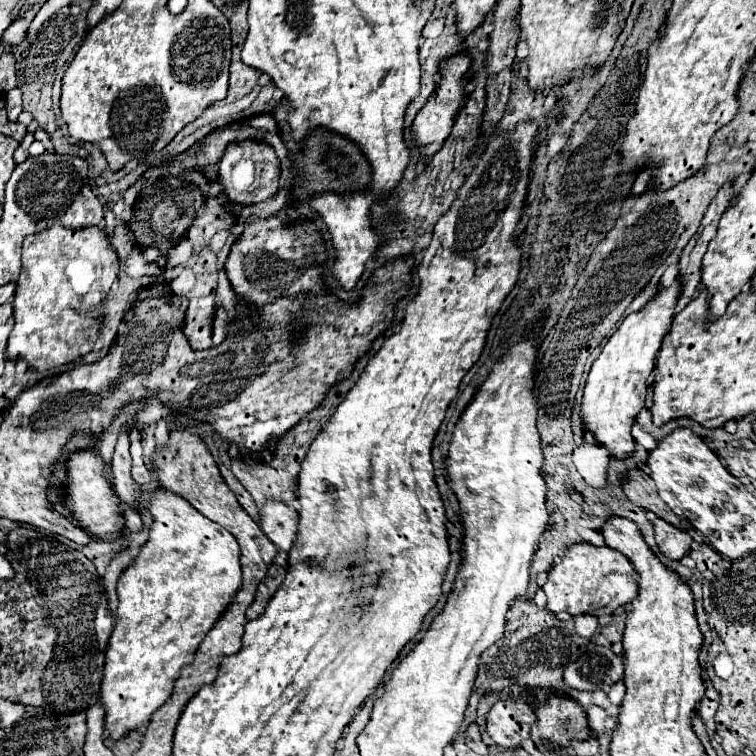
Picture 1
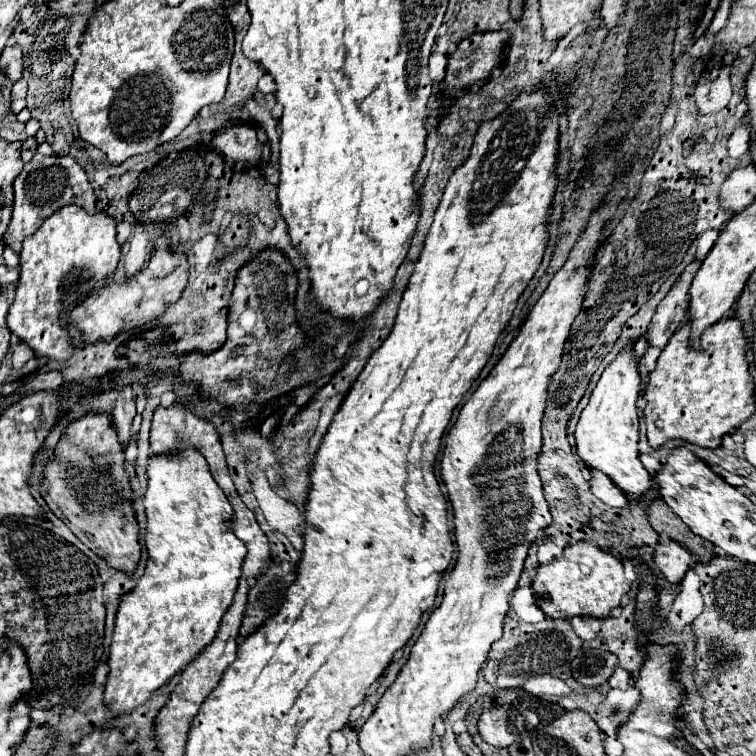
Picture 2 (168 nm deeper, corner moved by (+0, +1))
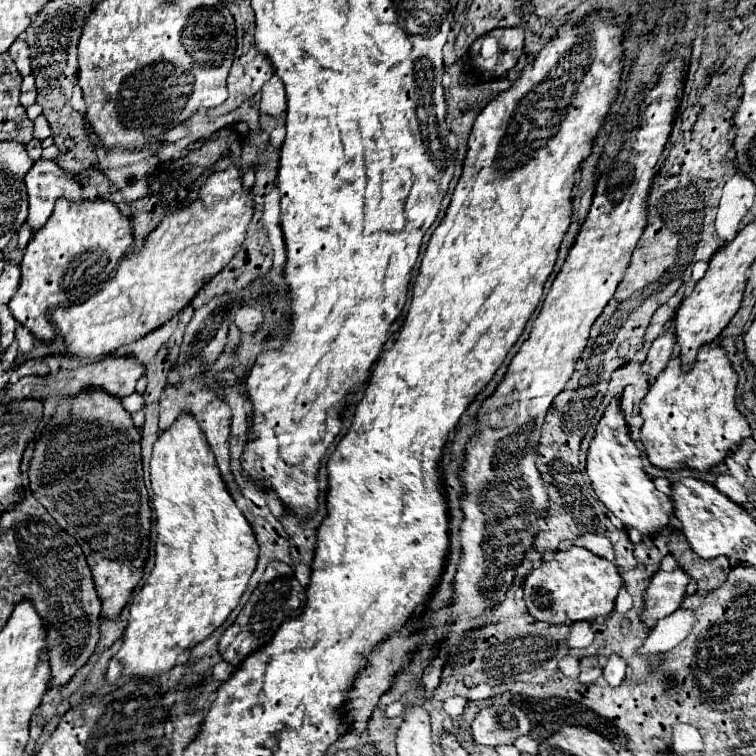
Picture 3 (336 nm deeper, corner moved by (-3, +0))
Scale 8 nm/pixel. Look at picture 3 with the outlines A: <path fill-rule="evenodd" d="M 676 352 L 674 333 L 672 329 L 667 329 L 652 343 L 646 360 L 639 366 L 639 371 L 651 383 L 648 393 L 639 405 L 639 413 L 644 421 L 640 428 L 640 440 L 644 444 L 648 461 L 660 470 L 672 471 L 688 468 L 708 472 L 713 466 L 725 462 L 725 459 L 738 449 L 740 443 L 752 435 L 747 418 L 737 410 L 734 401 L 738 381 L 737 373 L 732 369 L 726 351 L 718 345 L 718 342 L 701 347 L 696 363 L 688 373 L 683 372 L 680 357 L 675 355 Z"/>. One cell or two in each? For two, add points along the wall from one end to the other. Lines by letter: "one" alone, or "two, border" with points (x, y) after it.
A: two, border (675, 355), (664, 369), (652, 383)

